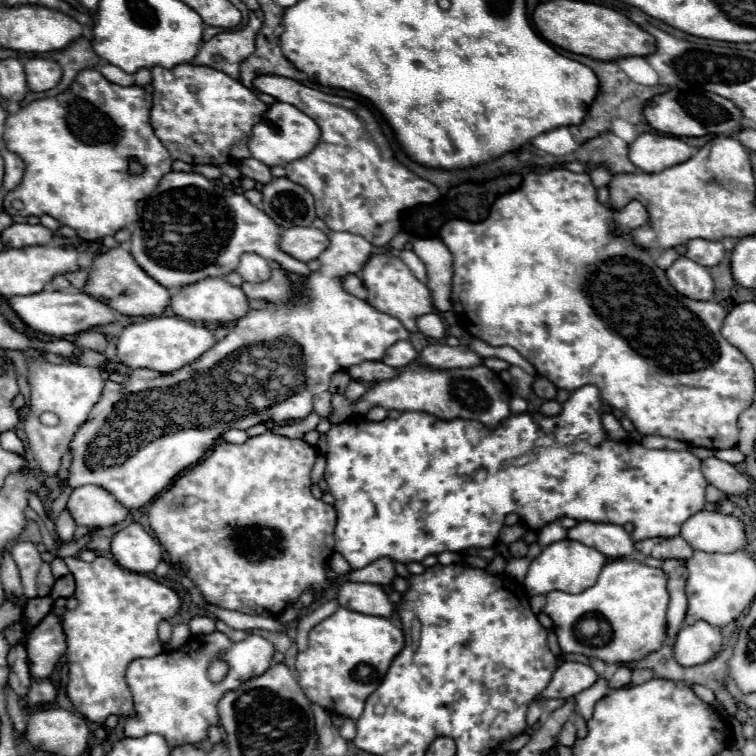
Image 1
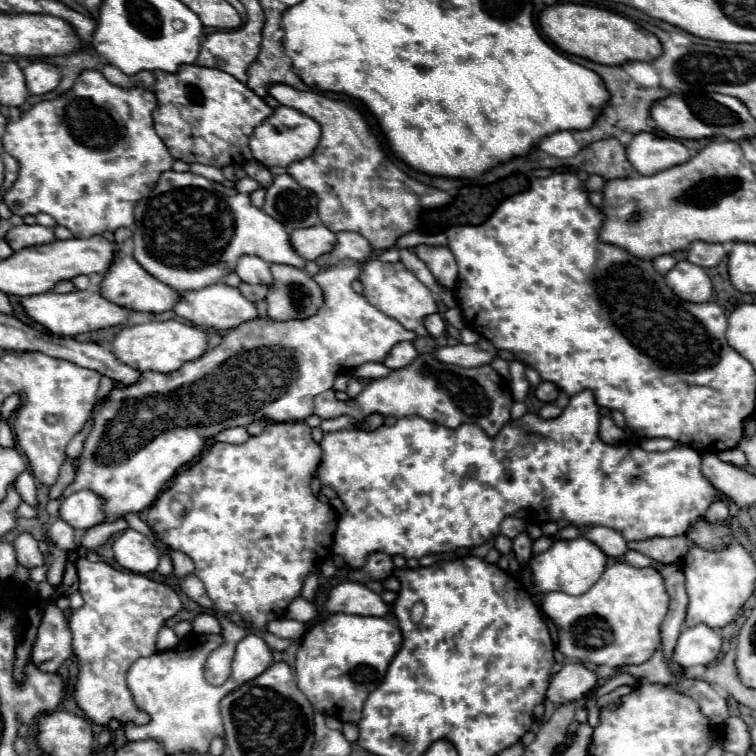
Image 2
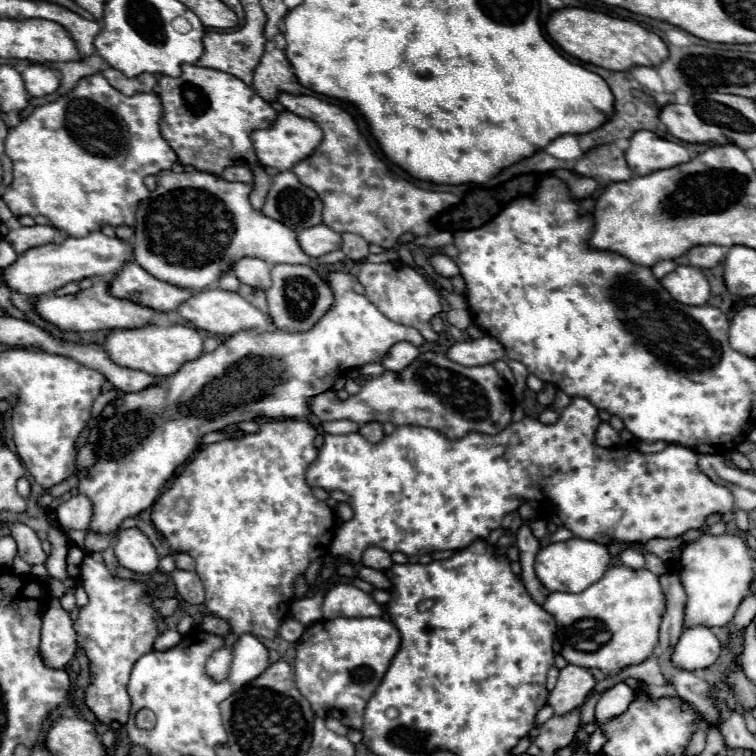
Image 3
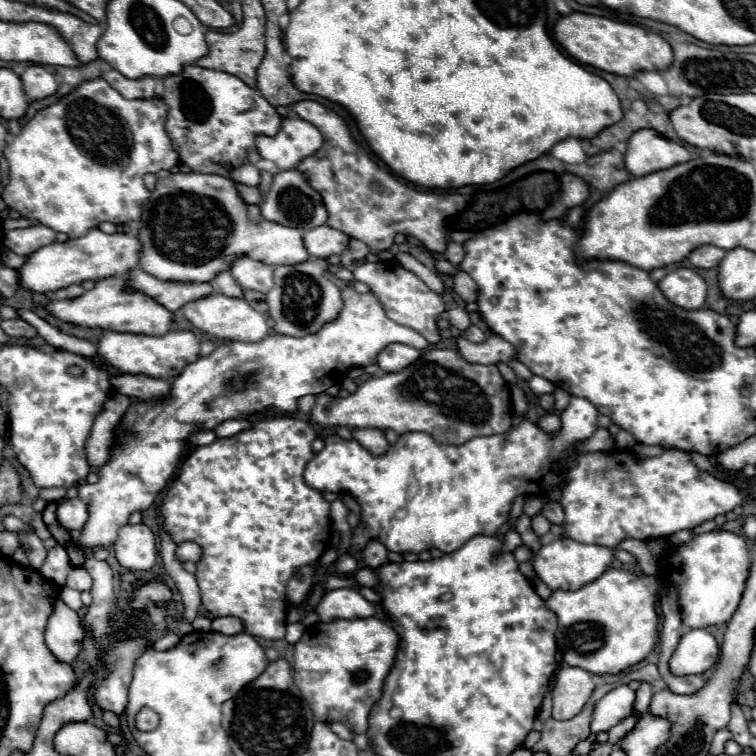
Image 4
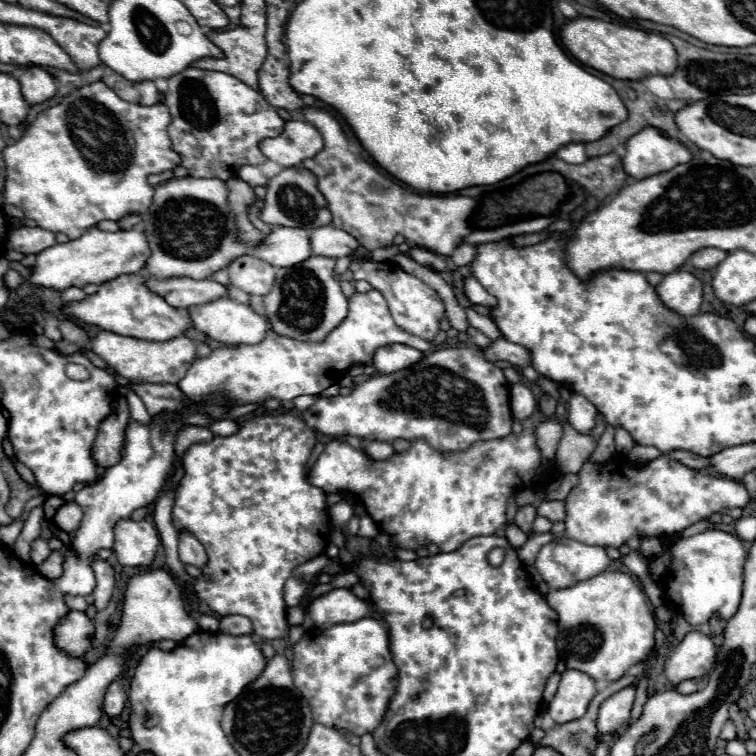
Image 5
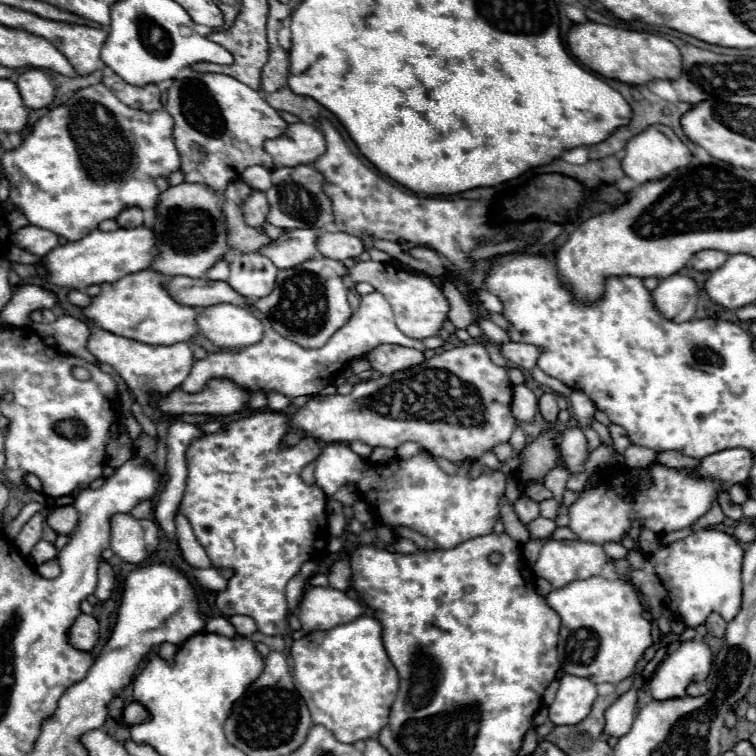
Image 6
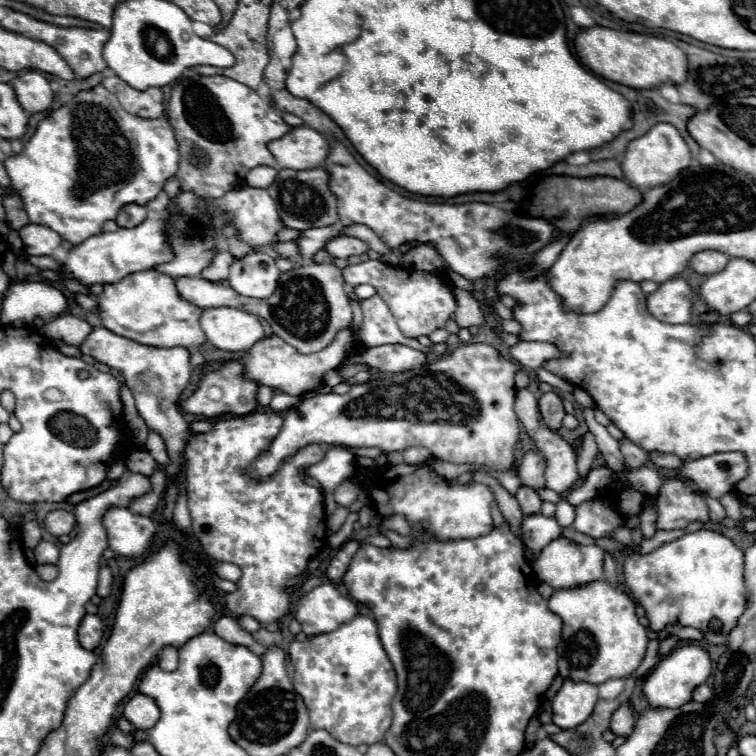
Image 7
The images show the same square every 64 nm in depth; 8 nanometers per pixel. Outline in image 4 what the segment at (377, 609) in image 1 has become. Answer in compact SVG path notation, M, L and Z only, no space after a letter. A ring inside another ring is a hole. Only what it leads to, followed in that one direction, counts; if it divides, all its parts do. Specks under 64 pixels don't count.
M338 588L324 594L320 604L316 606L316 614L320 622L332 622L338 618L344 620L370 618L374 614L374 604L364 600L358 590Z

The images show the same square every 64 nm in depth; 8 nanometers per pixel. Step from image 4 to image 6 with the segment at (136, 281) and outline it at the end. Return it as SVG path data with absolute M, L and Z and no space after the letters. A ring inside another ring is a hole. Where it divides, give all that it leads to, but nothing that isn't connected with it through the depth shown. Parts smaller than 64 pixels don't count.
M174 276L166 282L170 296L186 306L214 306L214 304L240 304L248 306L248 298L240 296L228 282L214 282L206 278L188 278L188 276Z

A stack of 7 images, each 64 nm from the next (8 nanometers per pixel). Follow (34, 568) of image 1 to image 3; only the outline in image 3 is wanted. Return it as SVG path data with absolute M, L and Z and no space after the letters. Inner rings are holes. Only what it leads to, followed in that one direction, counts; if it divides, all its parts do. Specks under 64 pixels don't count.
M14 522L10 526L10 532L18 544L18 556L22 556L32 566L46 562L46 554L42 550L42 544L40 544L40 540L32 528L28 528L22 522Z

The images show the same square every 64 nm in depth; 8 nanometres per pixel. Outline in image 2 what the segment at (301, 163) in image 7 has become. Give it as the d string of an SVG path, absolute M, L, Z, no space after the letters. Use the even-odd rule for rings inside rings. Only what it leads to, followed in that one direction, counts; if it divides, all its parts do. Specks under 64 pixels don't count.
M278 106L274 110L274 114L264 120L264 124L260 124L258 128L254 128L252 136L250 136L250 148L254 158L264 164L264 166L282 166L288 168L292 162L298 162L306 156L310 156L314 152L314 148L320 142L320 124L316 120L312 120L310 116L304 116L302 112L296 112L294 108L288 106Z

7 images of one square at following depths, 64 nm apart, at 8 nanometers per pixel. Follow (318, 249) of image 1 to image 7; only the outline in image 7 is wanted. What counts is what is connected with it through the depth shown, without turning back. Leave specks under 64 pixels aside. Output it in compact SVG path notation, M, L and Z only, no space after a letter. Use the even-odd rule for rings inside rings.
M336 236L336 240L330 240L326 244L326 250L330 252L330 256L334 258L348 258L348 256L362 256L364 252L368 252L368 244L358 240L358 238L350 238L350 236Z

